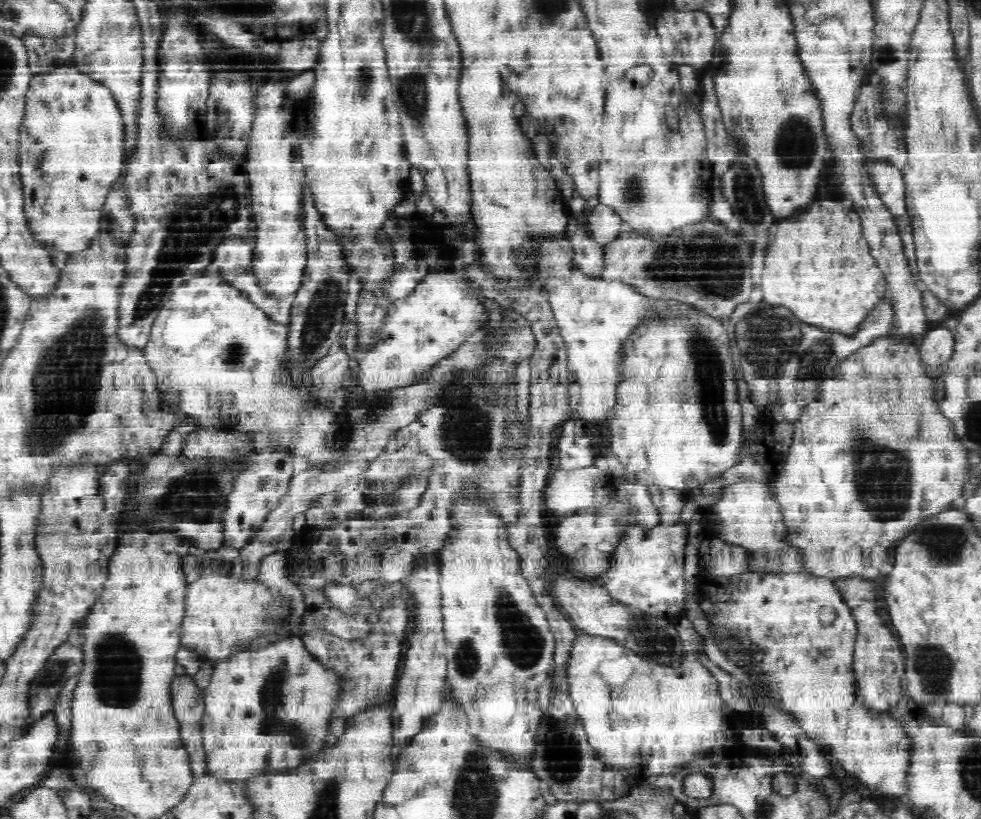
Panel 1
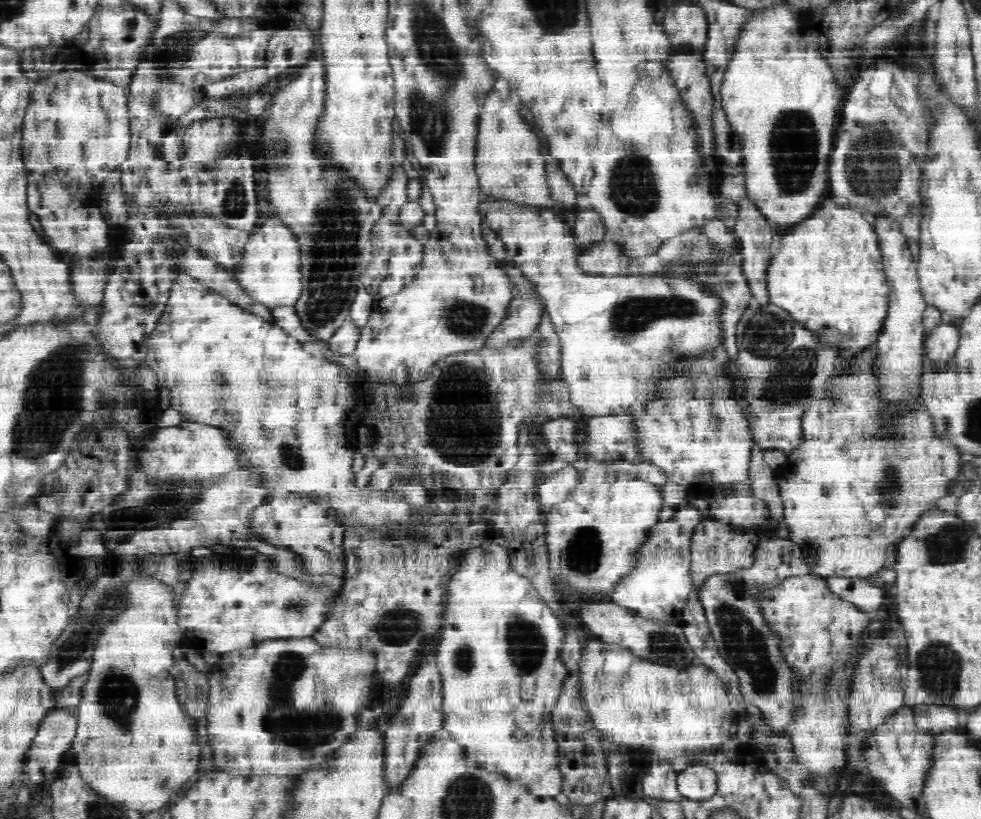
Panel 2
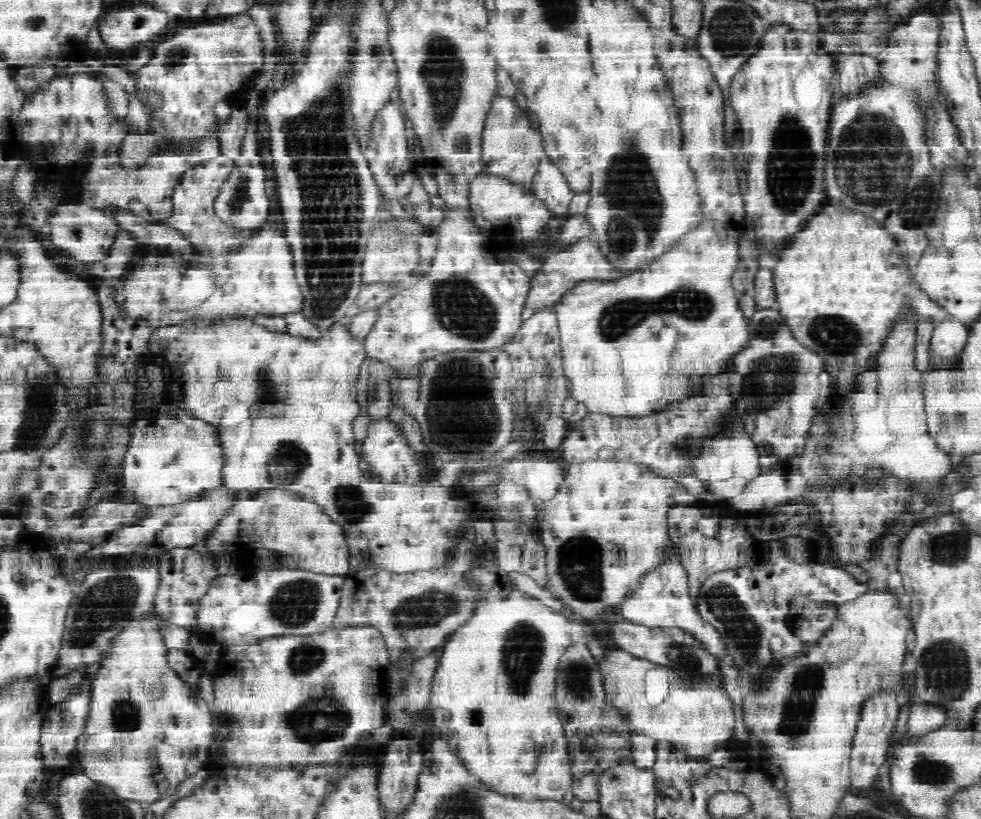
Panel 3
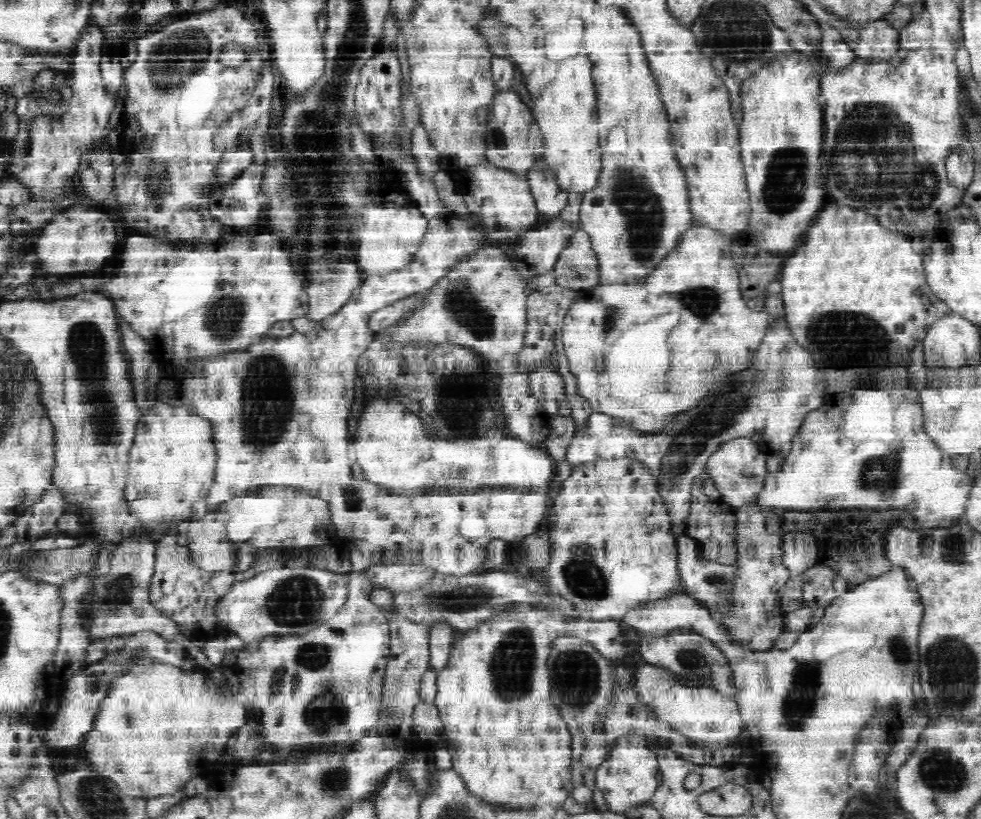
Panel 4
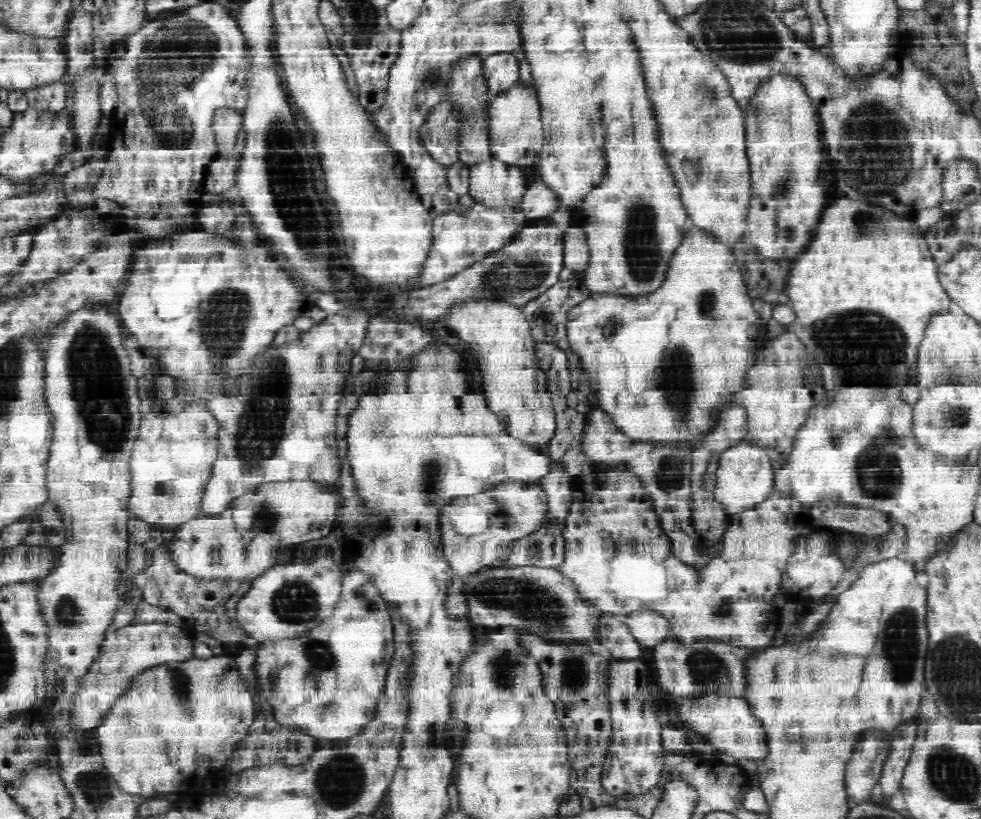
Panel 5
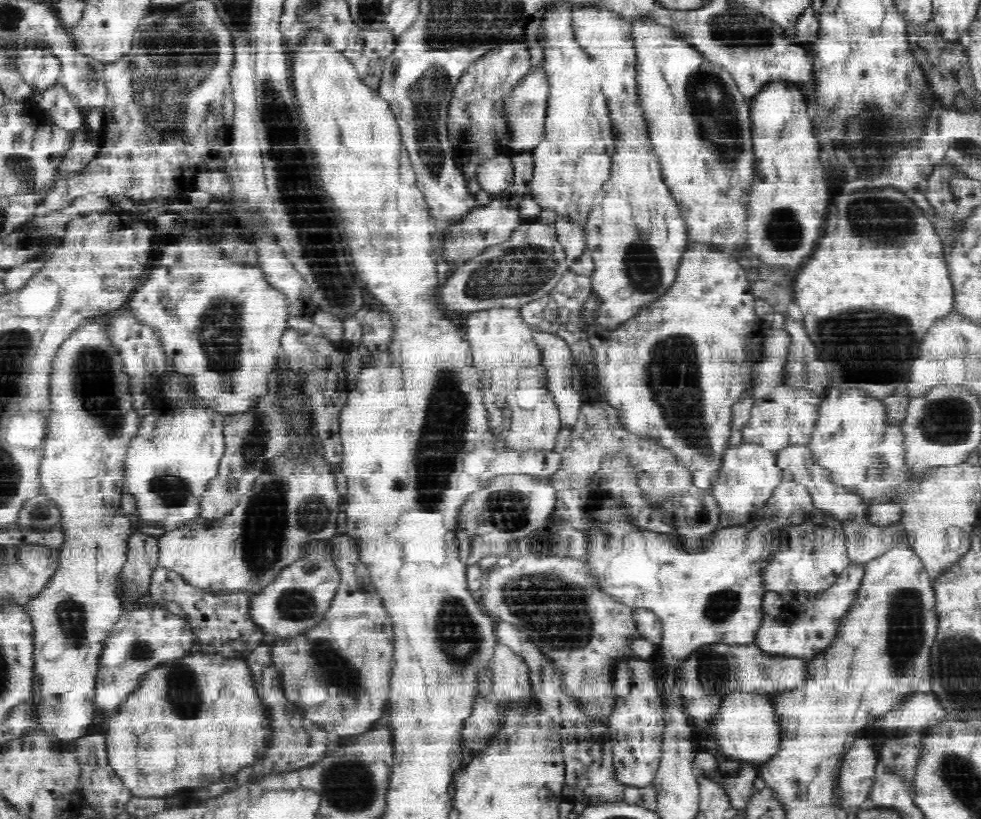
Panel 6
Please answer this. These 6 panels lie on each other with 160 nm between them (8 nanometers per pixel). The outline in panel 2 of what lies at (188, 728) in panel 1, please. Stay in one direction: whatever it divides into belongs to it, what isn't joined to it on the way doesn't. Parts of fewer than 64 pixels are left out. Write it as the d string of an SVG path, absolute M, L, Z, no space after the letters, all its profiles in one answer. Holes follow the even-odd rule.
M180 655L174 656L174 662L168 671L177 686L177 697L194 718L201 718L208 706L209 677L198 671L194 665Z

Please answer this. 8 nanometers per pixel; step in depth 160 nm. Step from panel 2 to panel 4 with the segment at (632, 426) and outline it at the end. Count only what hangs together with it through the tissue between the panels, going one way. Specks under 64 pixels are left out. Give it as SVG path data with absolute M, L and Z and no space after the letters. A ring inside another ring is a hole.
M776 318L776 320L777 325L770 326L766 331L760 346L753 354L750 366L742 370L742 374L736 375L736 381L732 385L725 386L725 389L719 390L719 394L711 394L706 397L697 409L682 413L669 426L669 429L664 429L658 434L644 435L644 433L636 431L636 428L633 429L631 425L613 425L609 414L596 411L590 414L585 426L580 428L572 414L560 416L560 402L567 398L565 393L566 381L564 381L562 374L557 371L552 358L540 360L530 372L533 394L536 395L537 399L544 405L545 411L551 416L552 428L549 437L545 440L547 453L554 461L550 482L544 489L549 508L551 508L555 498L560 494L563 480L570 478L575 465L596 462L598 459L612 460L621 458L643 463L644 467L650 471L650 476L654 477L662 504L666 507L668 515L670 515L670 533L674 535L677 567L683 578L685 592L690 598L697 600L710 611L711 608L709 607L714 606L716 602L721 602L721 604L726 602L728 590L732 588L732 580L734 580L734 565L723 565L706 559L701 554L699 540L689 534L689 516L693 505L691 492L694 478L700 476L703 468L707 466L707 460L710 455L716 452L716 449L721 444L735 438L750 438L766 452L767 456L776 454L785 459L791 450L792 439L800 426L802 426L806 414L810 410L820 408L827 397L824 369L816 366L810 351L797 343L787 323L784 323L784 319Z

